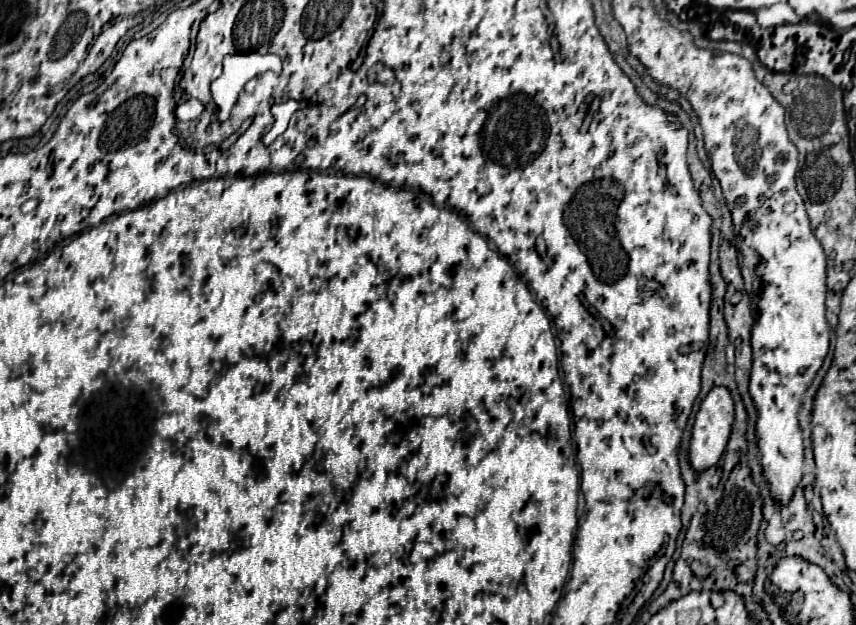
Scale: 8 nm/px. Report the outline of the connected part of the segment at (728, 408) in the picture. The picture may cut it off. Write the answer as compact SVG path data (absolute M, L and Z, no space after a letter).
M716 386L708 392L704 402L700 404L700 410L696 414L696 422L692 428L690 462L692 466L696 466L696 470L706 470L708 466L714 466L720 460L720 456L726 450L732 424L734 424L734 402L732 402L730 390L726 386Z

